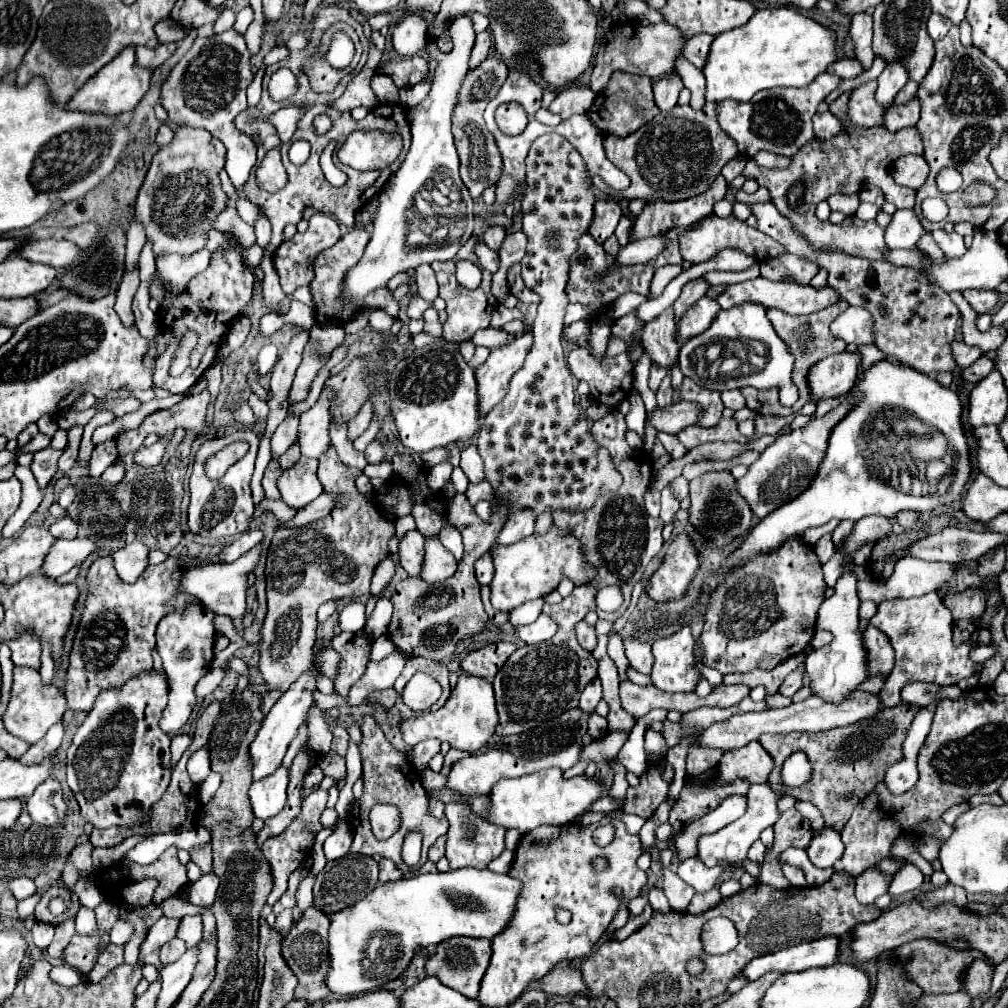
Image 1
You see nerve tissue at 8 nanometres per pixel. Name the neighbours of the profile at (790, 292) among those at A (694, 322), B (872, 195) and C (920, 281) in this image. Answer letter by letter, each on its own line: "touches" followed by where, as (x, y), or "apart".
A: touches (718, 303)
B: apart
C: touches (835, 290)

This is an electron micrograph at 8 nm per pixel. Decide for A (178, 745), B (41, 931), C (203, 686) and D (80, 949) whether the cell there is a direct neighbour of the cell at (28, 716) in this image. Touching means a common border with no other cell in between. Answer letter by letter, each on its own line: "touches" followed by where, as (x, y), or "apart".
A: apart
B: apart
C: apart
D: apart

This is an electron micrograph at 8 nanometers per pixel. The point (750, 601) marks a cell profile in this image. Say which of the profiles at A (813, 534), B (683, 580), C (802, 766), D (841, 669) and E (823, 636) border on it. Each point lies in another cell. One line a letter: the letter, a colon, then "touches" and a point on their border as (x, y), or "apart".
A: touches (804, 541)
B: apart
C: apart
D: touches (817, 612)
E: touches (812, 635)

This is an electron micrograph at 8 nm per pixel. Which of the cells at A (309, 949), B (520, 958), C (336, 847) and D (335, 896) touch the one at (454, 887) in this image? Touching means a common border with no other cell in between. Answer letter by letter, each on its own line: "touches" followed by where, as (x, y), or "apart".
A: touches (328, 949)
B: touches (513, 903)
C: apart
D: touches (356, 902)

